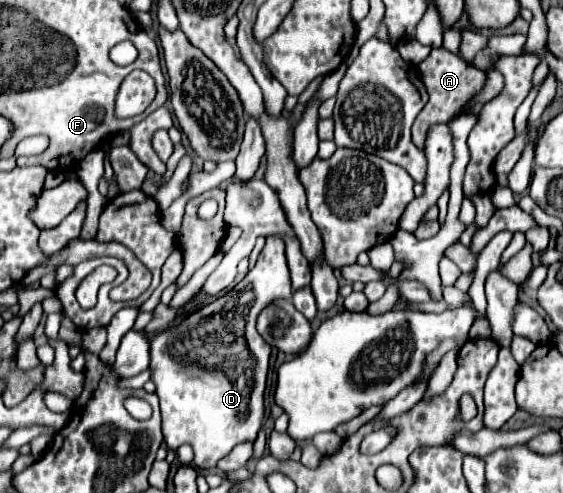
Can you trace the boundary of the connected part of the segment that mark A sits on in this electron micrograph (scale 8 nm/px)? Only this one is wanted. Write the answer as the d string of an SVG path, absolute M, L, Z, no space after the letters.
M436 48L428 54L426 60L422 60L422 82L430 94L428 104L422 108L422 112L418 114L414 126L412 126L412 140L418 148L424 148L424 138L428 132L428 126L434 126L434 122L438 124L446 124L452 116L460 114L466 106L466 102L484 86L486 74L474 66L468 66L462 58L458 58L456 54L444 50L444 48Z

